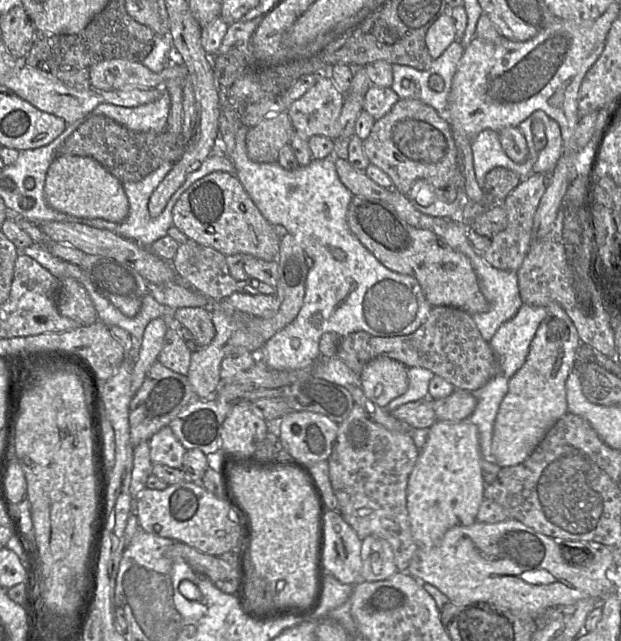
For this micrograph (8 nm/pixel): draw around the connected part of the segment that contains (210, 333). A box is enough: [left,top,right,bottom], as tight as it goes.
[174,307,215,348]

